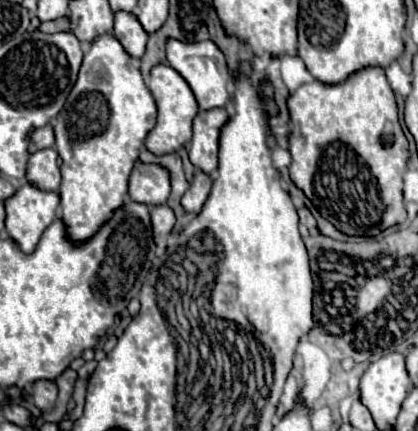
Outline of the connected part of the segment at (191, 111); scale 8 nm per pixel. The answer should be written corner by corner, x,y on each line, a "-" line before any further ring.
158,64
152,68
148,88
156,100
156,106
158,106
158,122
148,132
144,144
154,154
176,152
180,146
184,146
190,140
192,120
194,120
194,114
198,112
198,102
190,90
188,82
172,66
166,66
166,64

